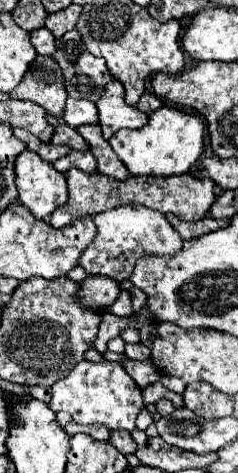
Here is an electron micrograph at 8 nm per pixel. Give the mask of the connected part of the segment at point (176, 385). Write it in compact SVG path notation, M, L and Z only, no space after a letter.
M164 374L160 376L159 381L163 384L163 386L175 393L182 394L186 388L186 385L181 379L165 376Z

